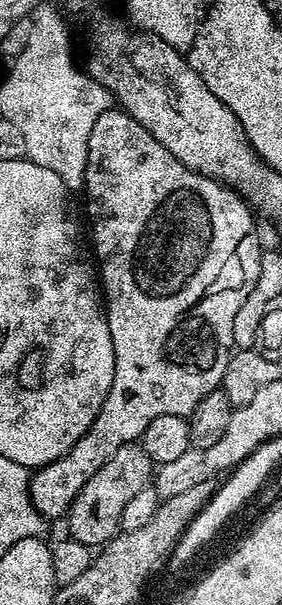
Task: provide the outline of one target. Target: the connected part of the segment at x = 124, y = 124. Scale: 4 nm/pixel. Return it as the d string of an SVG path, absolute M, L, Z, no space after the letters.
M112 110L101 114L97 118L97 122L93 122L93 130L89 134L89 146L87 147L87 169L85 170L85 178L83 179L83 188L85 189L85 193L87 192L87 216L91 219L91 236L89 232L89 240L93 245L93 256L97 261L97 276L101 281L102 295L105 297L105 311L107 313L107 321L109 322L109 334L113 338L115 373L113 374L113 386L109 390L109 394L105 398L105 402L101 406L101 410L97 414L93 426L89 426L87 433L64 456L57 458L53 462L49 462L43 468L34 469L33 475L30 477L29 487L31 489L33 506L48 521L55 520L58 516L59 519L66 517L67 511L71 509L71 504L75 501L77 494L81 490L81 486L85 486L85 482L89 482L89 478L93 478L93 474L97 474L97 470L101 470L101 466L105 466L105 462L109 462L113 458L113 454L117 454L117 450L121 450L121 446L136 443L142 437L145 426L149 426L149 422L153 422L153 418L161 418L161 414L177 414L178 416L190 417L191 411L197 406L197 402L201 402L201 398L205 398L205 394L209 394L214 388L222 385L225 366L229 363L233 355L233 318L237 315L237 310L241 307L241 302L245 302L245 298L249 298L249 290L253 290L253 285L257 283L257 274L261 270L261 258L265 251L264 245L259 245L259 236L255 233L254 218L256 219L256 217L253 215L252 209L249 207L247 201L234 188L228 188L226 184L223 184L219 180L202 176L199 172L189 170L189 166L177 162L177 158L173 158L173 154L169 154L169 150L165 150L165 146L161 146L161 142L157 142L157 138L153 138L153 134L149 134L149 130L145 130L145 126L138 124L129 113L122 110Z

